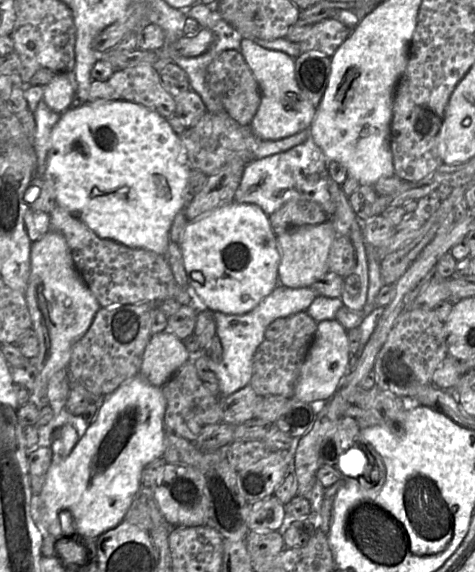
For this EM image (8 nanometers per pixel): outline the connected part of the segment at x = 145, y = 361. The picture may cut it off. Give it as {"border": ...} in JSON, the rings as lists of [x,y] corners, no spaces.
{"border":[[[153,334],[144,350],[139,375],[162,387],[190,359],[189,351],[174,334]]]}

